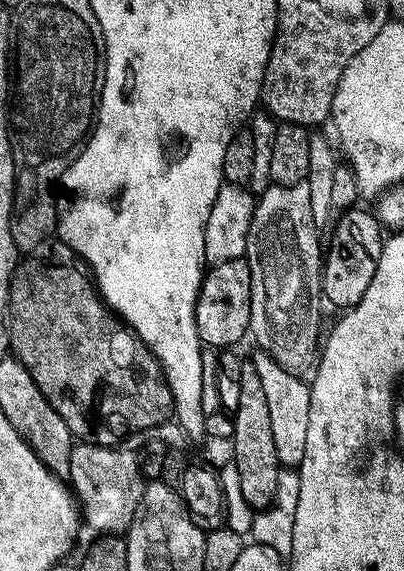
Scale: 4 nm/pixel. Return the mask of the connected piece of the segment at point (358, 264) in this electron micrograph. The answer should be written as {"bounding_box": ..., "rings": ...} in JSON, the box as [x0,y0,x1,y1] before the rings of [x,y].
{"bounding_box":[324,214,388,310],"rings":[[[365,214],[354,215],[347,215],[337,227],[334,243],[331,245],[324,260],[324,292],[328,300],[331,300],[338,307],[338,310],[354,308],[356,302],[360,302],[360,298],[364,298],[364,294],[368,294],[368,289],[372,287],[372,282],[376,282],[376,274],[380,270],[380,262],[384,258],[388,247],[386,235],[379,230],[376,222],[372,222],[370,217]]]}

